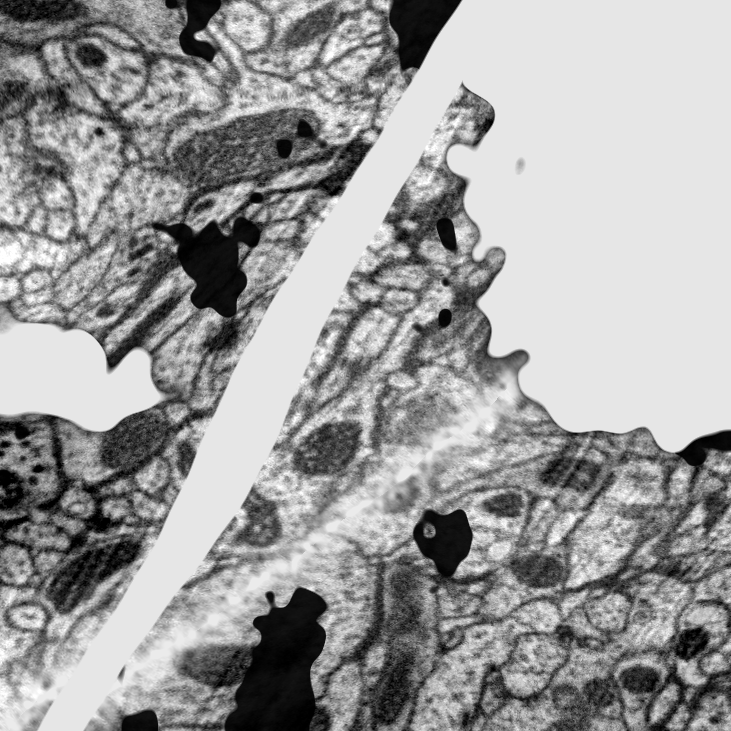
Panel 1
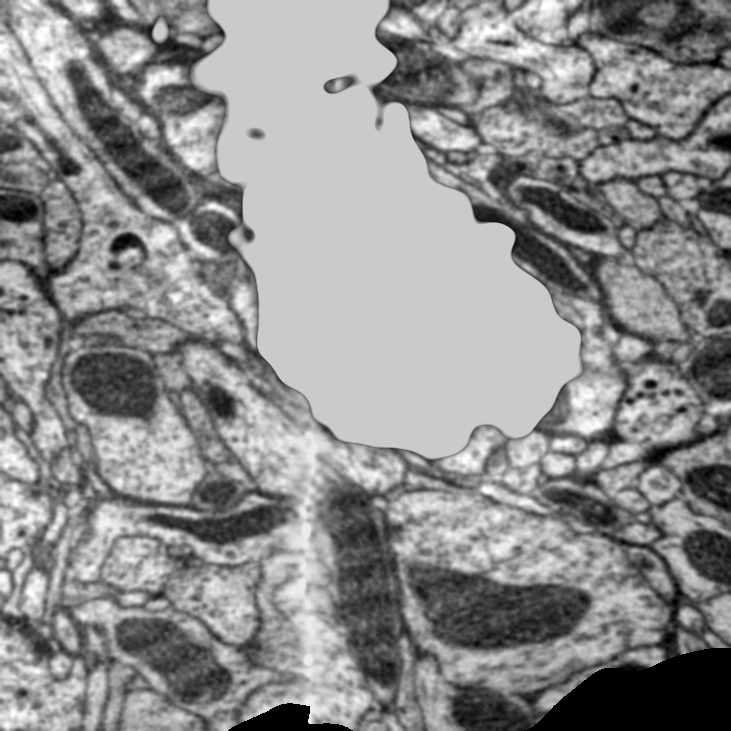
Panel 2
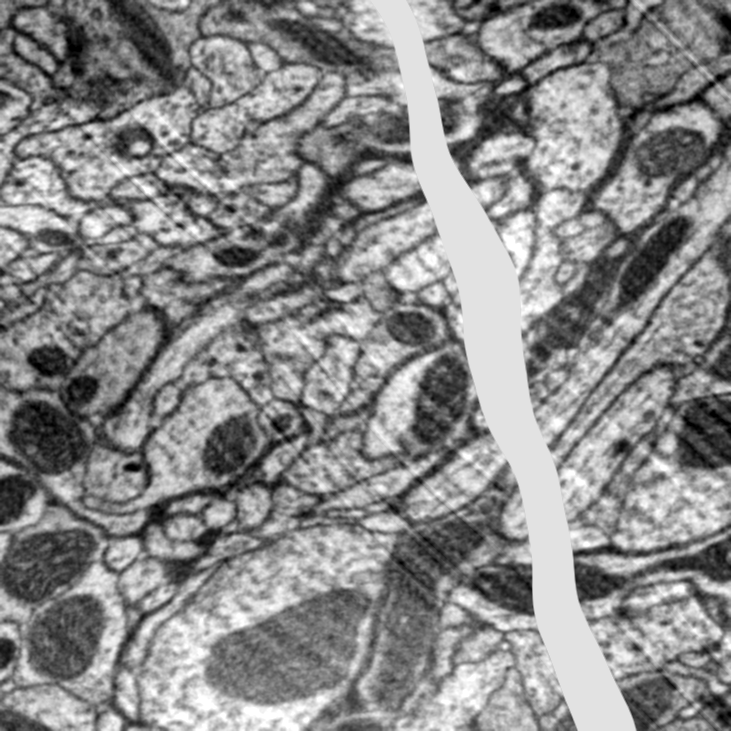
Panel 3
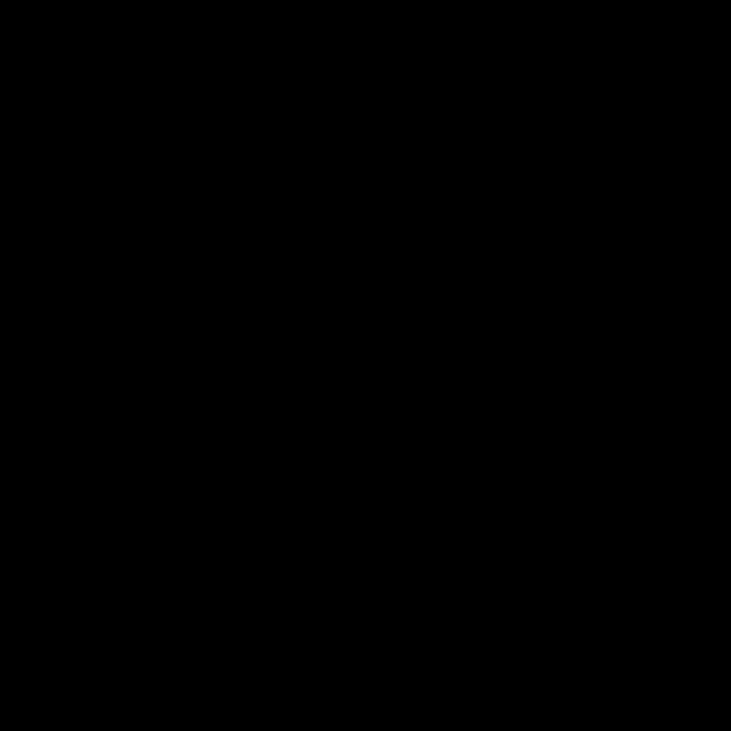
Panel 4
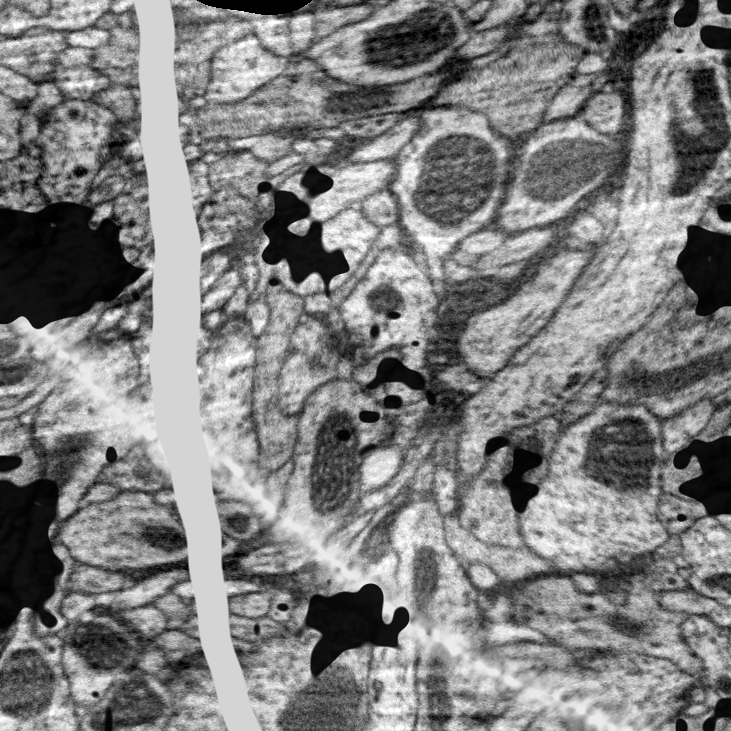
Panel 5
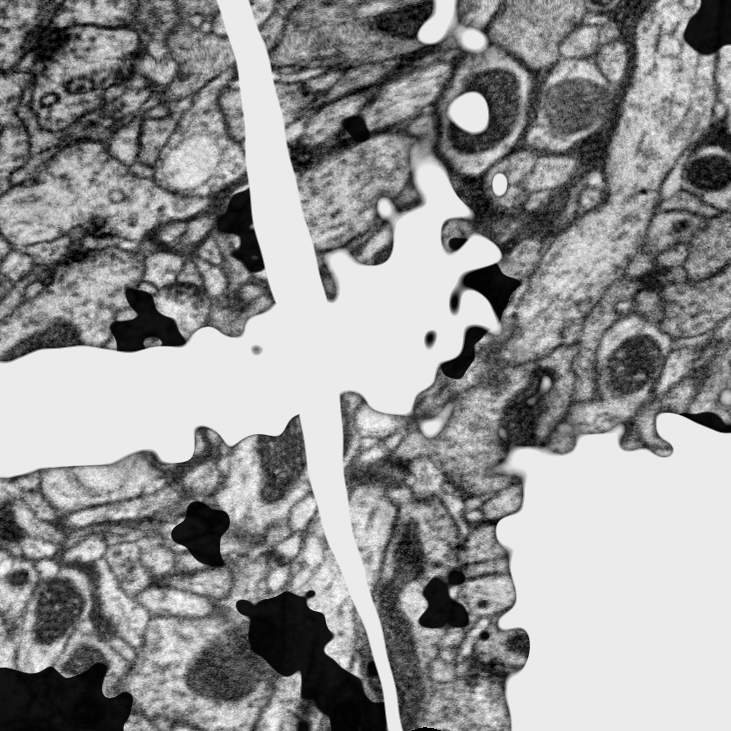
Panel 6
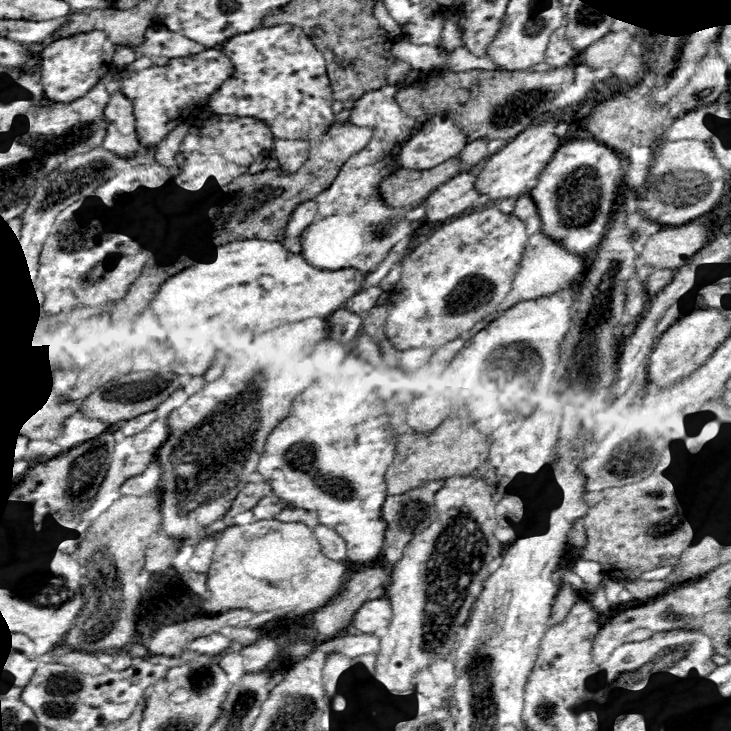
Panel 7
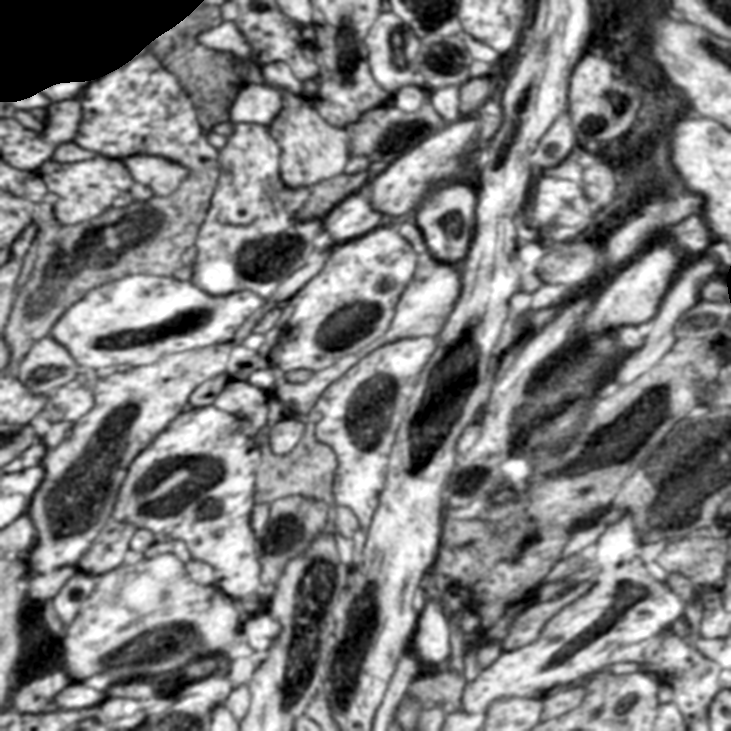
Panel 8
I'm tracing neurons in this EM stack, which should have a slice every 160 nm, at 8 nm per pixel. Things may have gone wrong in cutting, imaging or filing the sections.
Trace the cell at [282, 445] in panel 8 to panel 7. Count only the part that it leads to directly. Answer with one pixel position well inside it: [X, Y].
[424, 415]

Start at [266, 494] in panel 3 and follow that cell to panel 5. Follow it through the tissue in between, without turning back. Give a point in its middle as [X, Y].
[253, 606]

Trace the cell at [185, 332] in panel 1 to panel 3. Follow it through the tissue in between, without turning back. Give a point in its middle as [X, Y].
[290, 347]

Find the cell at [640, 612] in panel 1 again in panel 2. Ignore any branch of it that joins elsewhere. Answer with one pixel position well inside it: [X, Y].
[212, 682]

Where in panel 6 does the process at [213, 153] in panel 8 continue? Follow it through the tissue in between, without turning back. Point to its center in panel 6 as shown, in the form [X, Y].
[142, 4]

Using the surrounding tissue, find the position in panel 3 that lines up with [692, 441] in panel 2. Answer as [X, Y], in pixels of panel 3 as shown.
[71, 508]

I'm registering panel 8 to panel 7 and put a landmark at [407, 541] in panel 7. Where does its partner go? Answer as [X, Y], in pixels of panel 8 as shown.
[269, 551]

